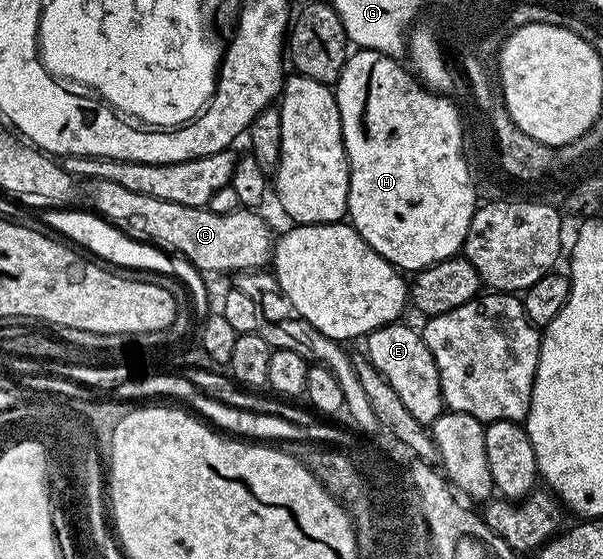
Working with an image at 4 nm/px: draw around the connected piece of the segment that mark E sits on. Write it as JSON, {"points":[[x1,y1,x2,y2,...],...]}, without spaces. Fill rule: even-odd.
{"points":[[392,324,377,328,372,334,366,335,366,361,377,368,384,380,401,396,401,404,413,412,413,416,421,423,430,424,437,416,445,413,441,380,437,372,437,364,433,360,433,352,425,344,422,333,411,326]]}

